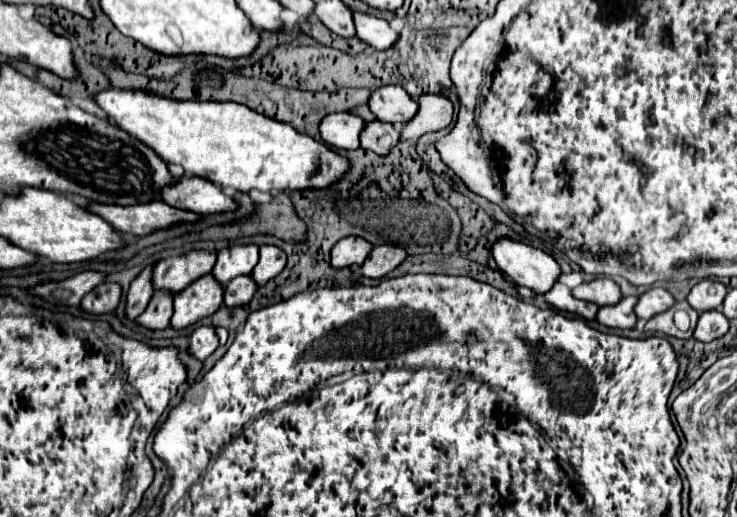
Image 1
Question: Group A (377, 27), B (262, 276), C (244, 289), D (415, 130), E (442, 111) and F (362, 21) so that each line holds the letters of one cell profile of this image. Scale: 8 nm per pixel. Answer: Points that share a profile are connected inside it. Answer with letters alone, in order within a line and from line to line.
A F
B
C
D E

